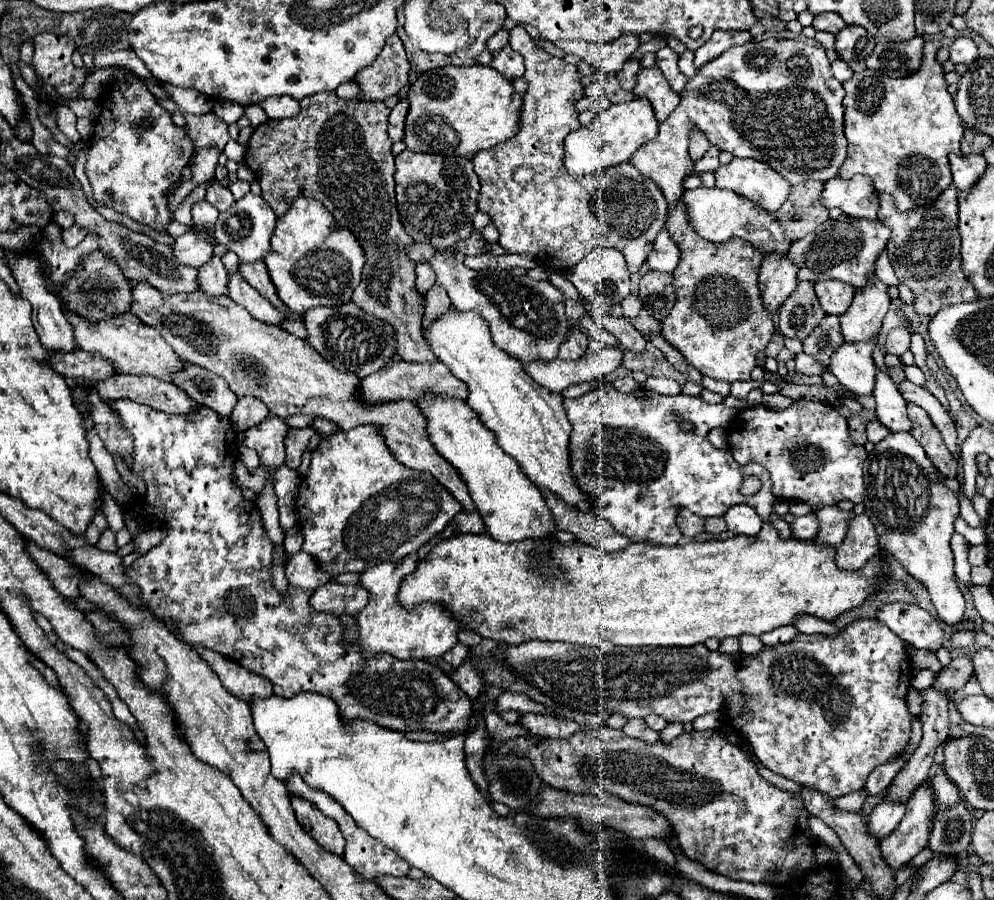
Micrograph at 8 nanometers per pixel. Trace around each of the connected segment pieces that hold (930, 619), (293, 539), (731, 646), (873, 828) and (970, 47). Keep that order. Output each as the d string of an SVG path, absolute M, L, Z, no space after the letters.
M886 604L880 608L878 620L894 630L904 642L920 650L938 652L946 642L940 620L934 618L928 610L914 604Z
M301 534L287 535L284 540L285 552L295 554L302 549L303 537Z
M724 638L724 640L720 642L720 652L722 652L722 654L728 654L730 658L736 658L738 654L742 654L742 652L740 652L740 642L738 642L738 638Z
M882 800L880 804L876 804L874 812L870 814L870 822L868 828L876 838L884 838L888 836L904 818L906 812L906 804L902 802L892 802L892 800Z
M968 36L954 38L954 42L950 44L950 60L954 64L960 64L960 62L970 64L976 58L978 58L978 46L972 38L968 38Z

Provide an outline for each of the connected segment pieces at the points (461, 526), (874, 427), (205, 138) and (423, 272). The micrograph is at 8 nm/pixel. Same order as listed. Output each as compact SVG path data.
M460 512L460 514L454 516L452 522L454 522L456 528L458 528L460 532L464 532L464 534L480 534L480 532L484 532L484 524L482 524L480 516L476 516L476 512L472 512L472 514Z
M870 422L866 432L868 432L868 442L872 442L872 444L878 444L880 440L884 440L890 434L890 432L886 432L886 428L882 428L880 422Z
M180 110L186 118L186 126L184 130L188 132L188 138L194 142L196 148L218 148L218 150L224 150L226 142L230 140L230 134L228 134L228 124L214 116L212 112L210 114L202 114L202 116L196 116L196 114L188 114L184 110Z
M418 264L418 288L424 292L424 290L430 290L436 282L436 274L432 272L432 268L428 268L428 264Z

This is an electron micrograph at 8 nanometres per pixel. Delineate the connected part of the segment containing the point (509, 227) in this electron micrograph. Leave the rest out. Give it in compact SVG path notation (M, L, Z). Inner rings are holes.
M514 26L510 30L510 46L522 54L526 66L524 78L528 82L528 90L524 94L524 110L520 116L520 132L512 140L506 140L490 150L482 150L474 156L474 172L480 178L478 210L486 212L492 218L494 226L500 232L498 244L506 252L532 254L540 266L552 272L564 272L566 268L572 268L596 246L620 248L626 258L628 270L632 274L638 272L648 252L652 250L656 234L664 228L668 210L664 194L654 184L654 180L640 176L640 172L636 172L634 164L630 162L594 172L592 176L570 176L562 164L562 158L564 138L580 128L576 102L584 96L584 86L580 84L578 66L540 50L528 36L524 26Z

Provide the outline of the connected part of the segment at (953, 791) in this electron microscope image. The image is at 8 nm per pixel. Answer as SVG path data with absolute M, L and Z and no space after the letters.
M938 770L932 778L932 788L936 790L936 812L940 812L944 806L954 806L958 804L962 798L958 794L956 784L952 784L946 776L944 770Z

